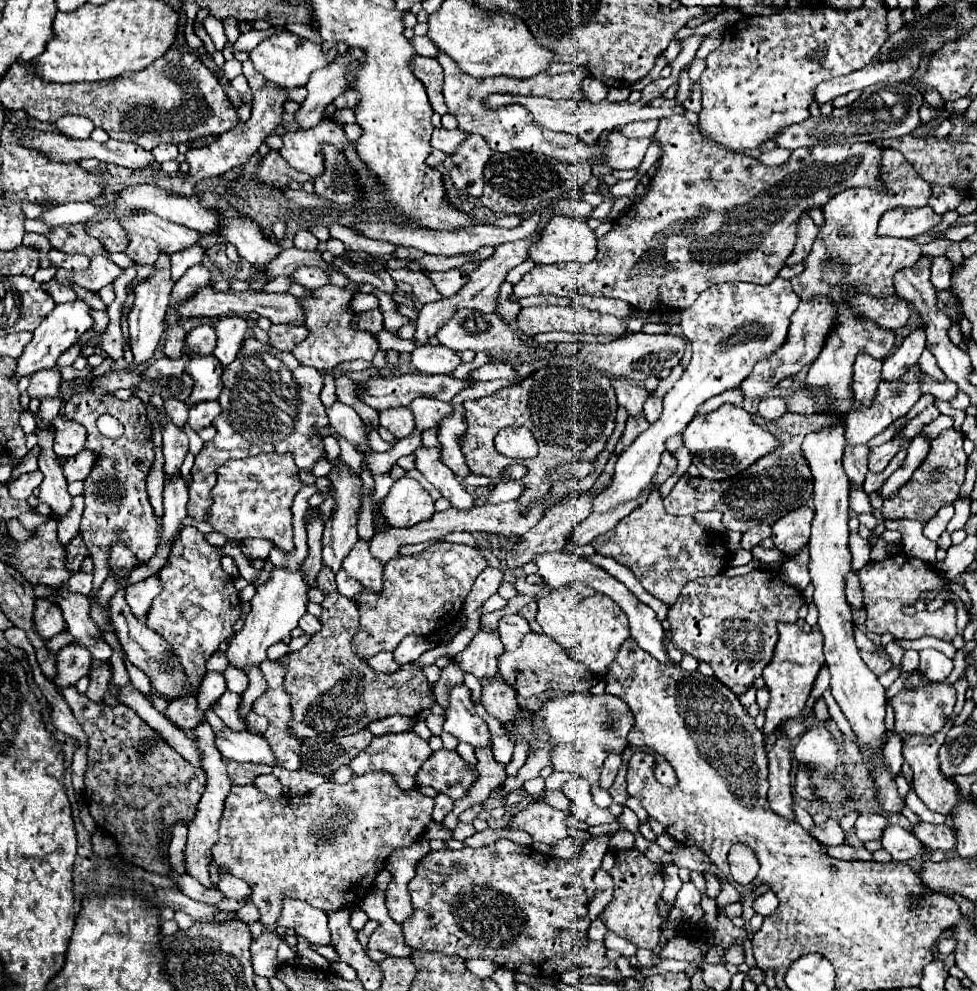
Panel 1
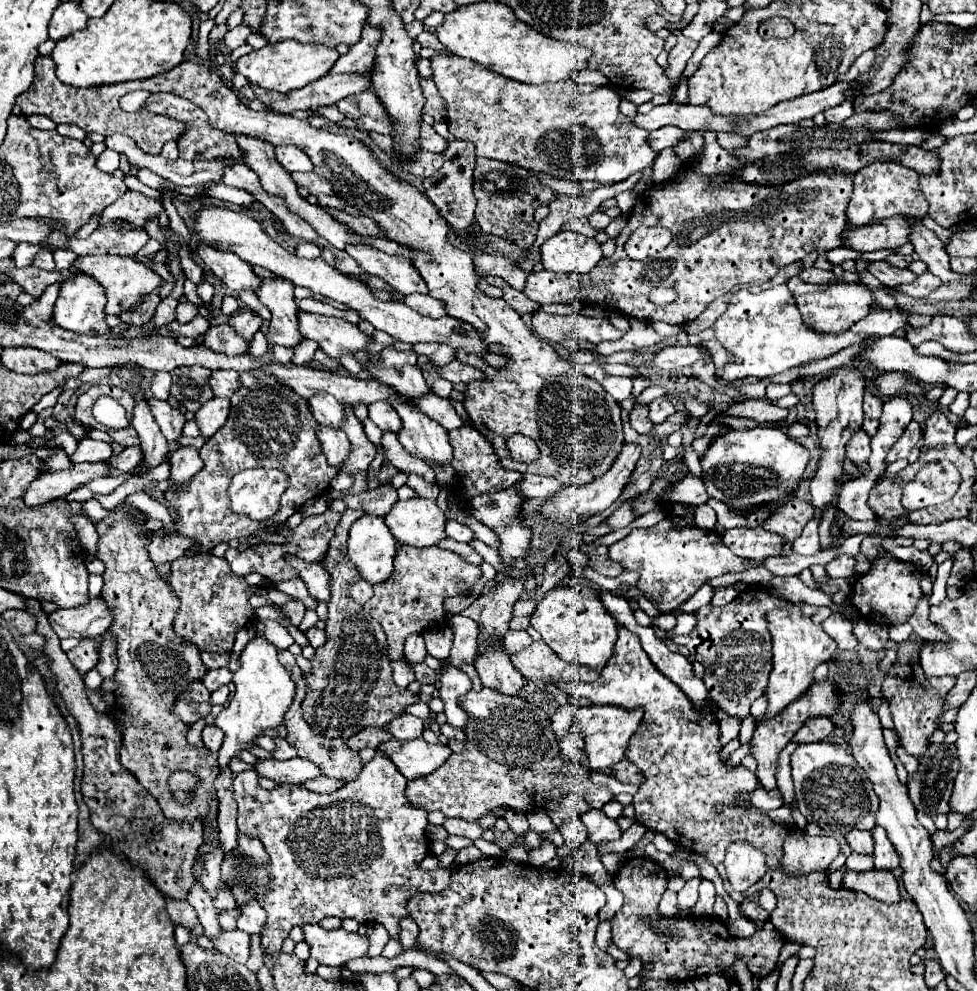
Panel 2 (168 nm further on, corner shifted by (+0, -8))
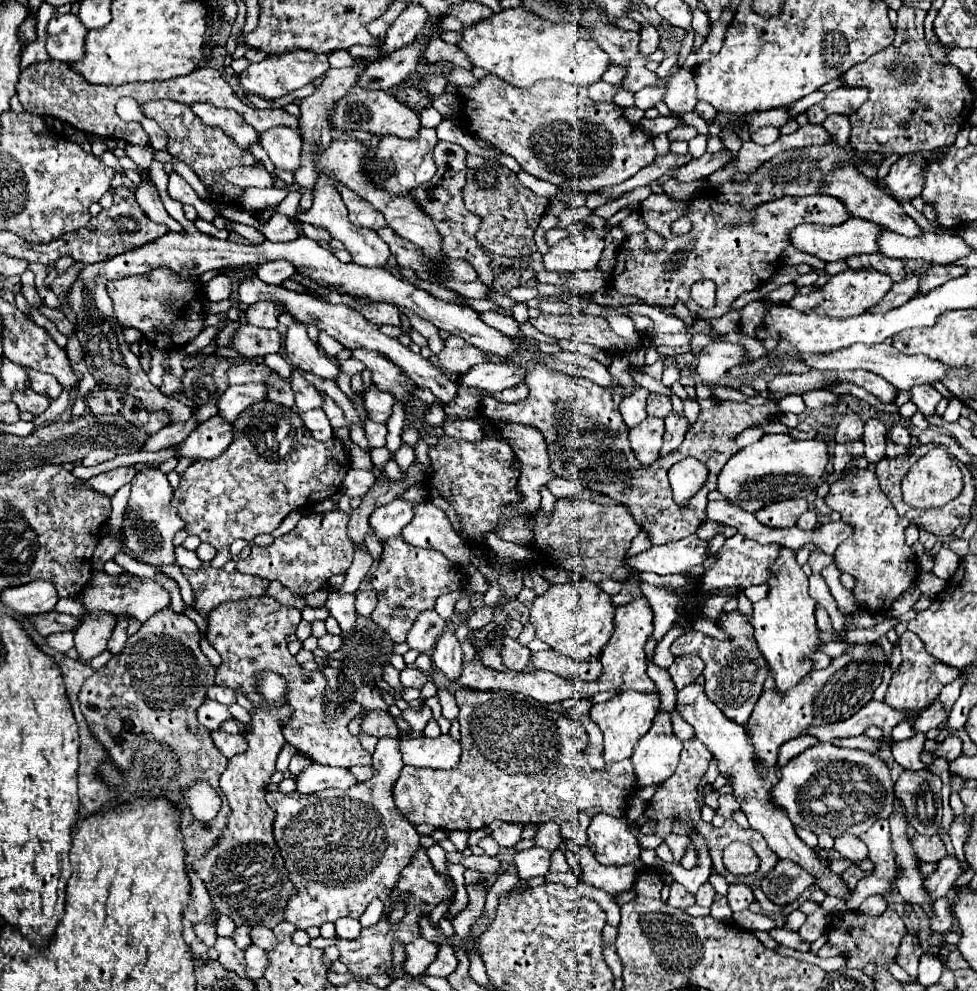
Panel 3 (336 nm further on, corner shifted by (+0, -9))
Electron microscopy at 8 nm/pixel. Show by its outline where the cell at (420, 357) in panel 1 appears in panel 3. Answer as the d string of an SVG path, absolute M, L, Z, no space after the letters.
M479 363L473 365L467 373L459 375L457 383L465 387L483 389L487 393L497 393L517 385L523 379L523 369L509 363Z

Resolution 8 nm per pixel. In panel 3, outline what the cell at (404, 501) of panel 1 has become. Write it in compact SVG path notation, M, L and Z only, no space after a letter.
M431 501L413 507L413 519L401 531L403 539L415 547L441 551L449 561L465 567L469 565L471 547L455 533L445 513Z

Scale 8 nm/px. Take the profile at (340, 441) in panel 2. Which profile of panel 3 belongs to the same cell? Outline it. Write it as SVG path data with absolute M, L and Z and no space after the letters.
M305 411L305 413L301 413L301 419L317 441L333 439L333 427L331 427L325 411Z

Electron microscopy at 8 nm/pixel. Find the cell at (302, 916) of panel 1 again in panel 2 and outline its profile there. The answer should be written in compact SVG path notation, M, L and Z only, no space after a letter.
M319 924L303 926L305 942L311 946L311 956L319 960L319 964L327 966L345 966L349 960L367 956L369 938L357 932L325 930Z

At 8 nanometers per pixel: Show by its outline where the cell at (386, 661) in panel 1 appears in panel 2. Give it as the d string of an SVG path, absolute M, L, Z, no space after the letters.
M397 660L397 662L391 662L393 666L393 680L399 688L407 688L407 684L411 684L415 680L415 674L413 674L413 668L405 662L405 660Z

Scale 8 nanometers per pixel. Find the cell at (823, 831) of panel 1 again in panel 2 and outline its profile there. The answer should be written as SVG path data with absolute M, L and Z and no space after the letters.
M791 830L783 842L781 866L787 874L811 874L827 870L839 854L839 842L833 836L809 836Z

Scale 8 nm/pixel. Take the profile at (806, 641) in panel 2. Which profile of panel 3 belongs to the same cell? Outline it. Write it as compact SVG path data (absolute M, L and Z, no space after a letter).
M783 547L775 567L771 569L771 579L767 581L769 595L763 601L753 605L753 627L755 639L759 643L759 651L769 663L777 689L785 693L795 687L811 669L813 661L809 655L819 651L823 641L819 639L819 629L815 625L815 599L809 595L807 575L795 561L795 551Z

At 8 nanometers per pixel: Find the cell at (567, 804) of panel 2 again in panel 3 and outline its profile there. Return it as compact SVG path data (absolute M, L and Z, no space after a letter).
M547 821L547 823L539 825L537 835L535 835L535 845L545 847L547 851L555 851L561 845L561 841L563 841L563 835L561 835L561 829L557 823Z

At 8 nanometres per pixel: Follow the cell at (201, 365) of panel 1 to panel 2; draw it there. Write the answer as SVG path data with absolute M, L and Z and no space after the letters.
M215 370L209 384L215 396L231 396L239 388L239 374L235 370Z

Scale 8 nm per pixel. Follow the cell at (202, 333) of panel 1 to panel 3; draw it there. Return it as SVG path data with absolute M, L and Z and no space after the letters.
M239 321L237 325L237 331L233 333L233 337L229 339L229 347L235 349L241 357L265 357L267 353L277 353L279 347L281 347L281 335L277 329L261 329L261 327L255 327L247 321Z

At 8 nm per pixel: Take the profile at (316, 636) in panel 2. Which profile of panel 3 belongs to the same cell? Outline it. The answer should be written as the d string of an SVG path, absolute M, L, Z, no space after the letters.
M323 635L321 639L319 639L319 647L323 649L323 651L329 651L329 653L333 653L333 651L337 651L339 647L341 647L341 637L339 635Z

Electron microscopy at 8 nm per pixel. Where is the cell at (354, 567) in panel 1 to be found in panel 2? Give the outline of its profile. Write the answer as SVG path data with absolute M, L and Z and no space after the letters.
M365 514L349 532L349 558L369 584L385 582L393 572L397 540L383 516Z

